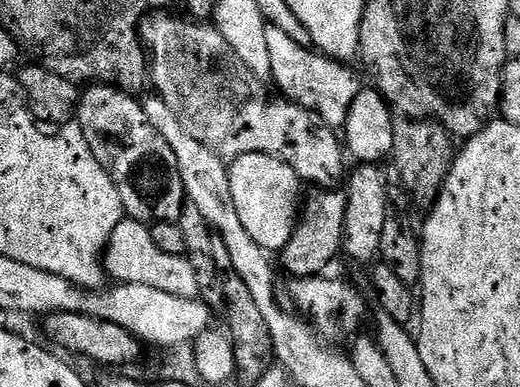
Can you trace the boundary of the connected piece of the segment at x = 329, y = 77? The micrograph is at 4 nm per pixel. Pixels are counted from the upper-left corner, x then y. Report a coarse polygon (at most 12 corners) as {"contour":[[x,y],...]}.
{"contour":[[268,25],[290,101],[342,127],[361,89],[342,61]]}

